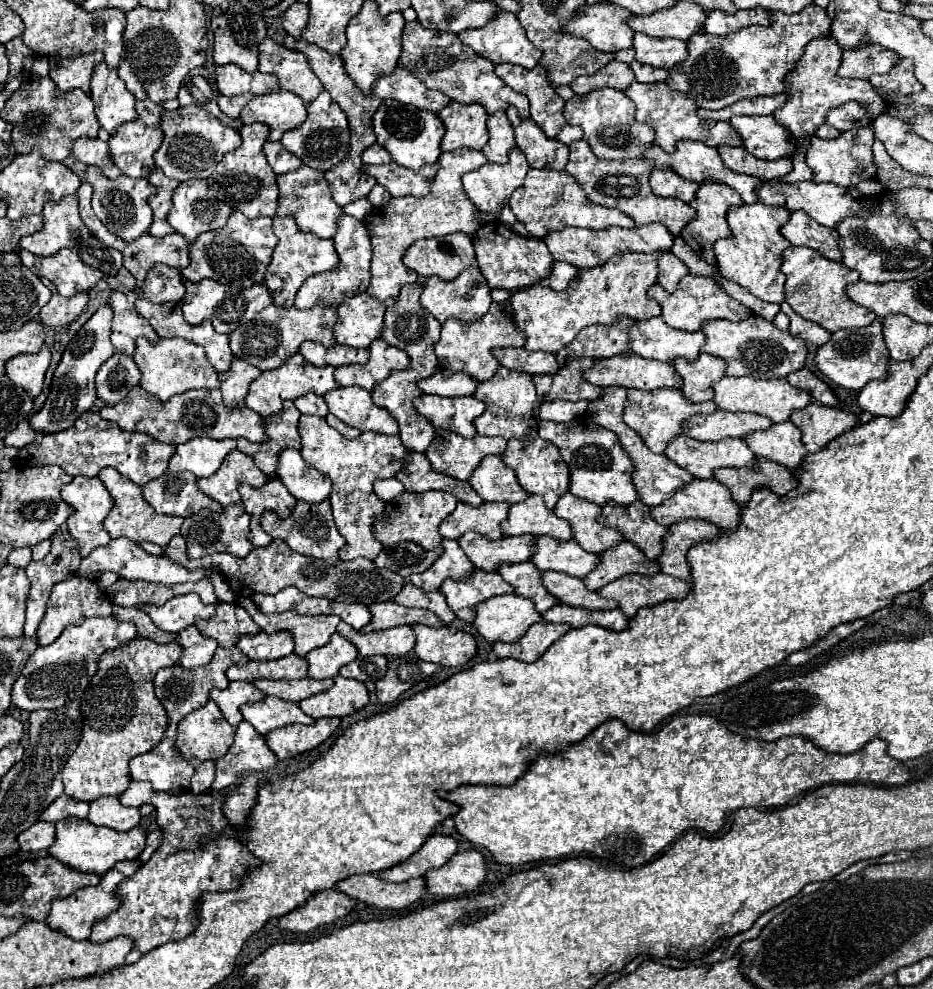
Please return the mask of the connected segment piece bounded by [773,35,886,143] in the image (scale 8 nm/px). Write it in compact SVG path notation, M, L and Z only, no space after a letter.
M827 35L825 39L815 39L813 43L807 43L803 57L795 65L795 71L791 71L791 75L787 77L785 95L791 95L791 99L787 99L785 107L775 111L773 117L793 137L799 137L801 143L803 143L803 139L807 139L809 135L815 133L817 125L825 123L825 115L829 109L839 107L847 101L862 103L871 119L877 118L886 111L885 99L875 91L875 87L869 81L843 79L837 75L837 67L841 63L841 53L843 53L843 49L839 47L839 43L835 43L835 39L831 39L831 35Z

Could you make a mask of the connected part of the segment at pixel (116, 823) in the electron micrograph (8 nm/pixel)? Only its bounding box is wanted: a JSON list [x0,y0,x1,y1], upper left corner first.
[87,797,139,831]

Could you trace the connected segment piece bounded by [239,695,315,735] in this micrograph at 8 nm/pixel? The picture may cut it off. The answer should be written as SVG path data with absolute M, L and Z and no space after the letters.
M265 697L259 703L245 703L241 709L241 715L245 721L249 721L261 735L289 725L289 723L313 723L315 719L305 715L299 705L291 701L283 701L279 697Z

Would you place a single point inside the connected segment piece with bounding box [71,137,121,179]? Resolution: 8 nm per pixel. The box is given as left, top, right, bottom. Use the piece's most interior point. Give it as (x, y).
(89, 151)

